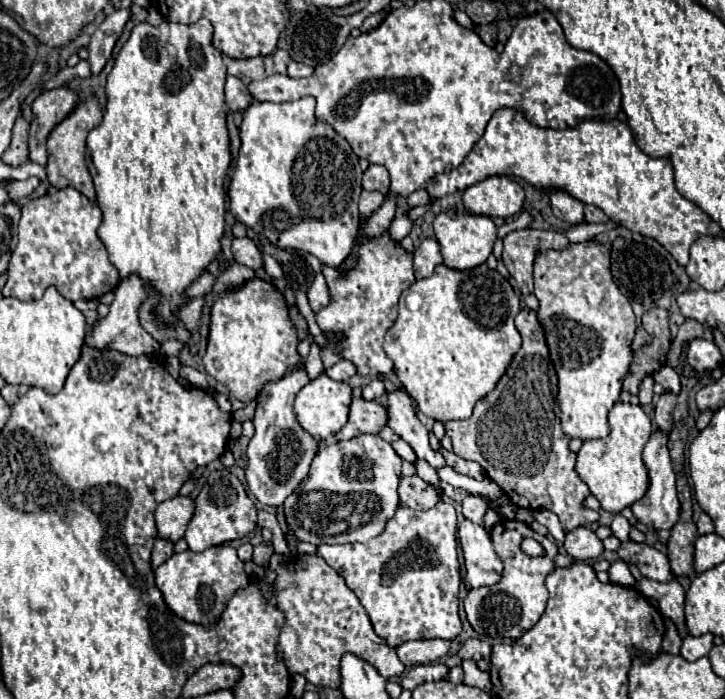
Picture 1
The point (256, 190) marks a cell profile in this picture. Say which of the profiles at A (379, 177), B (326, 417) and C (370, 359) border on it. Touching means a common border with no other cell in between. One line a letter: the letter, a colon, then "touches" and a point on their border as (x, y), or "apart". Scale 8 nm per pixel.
A: touches (361, 181)
B: apart
C: touches (354, 241)

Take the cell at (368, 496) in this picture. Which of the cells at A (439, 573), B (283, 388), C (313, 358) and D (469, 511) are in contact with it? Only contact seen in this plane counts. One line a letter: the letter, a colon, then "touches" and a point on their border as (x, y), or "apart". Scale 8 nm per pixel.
A: touches (360, 541)
B: touches (303, 478)
C: apart
D: apart

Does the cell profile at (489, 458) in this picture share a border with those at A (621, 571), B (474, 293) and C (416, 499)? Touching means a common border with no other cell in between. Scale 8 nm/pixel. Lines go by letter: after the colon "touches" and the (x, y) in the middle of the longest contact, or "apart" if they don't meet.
A: apart
B: touches (501, 376)
C: apart

